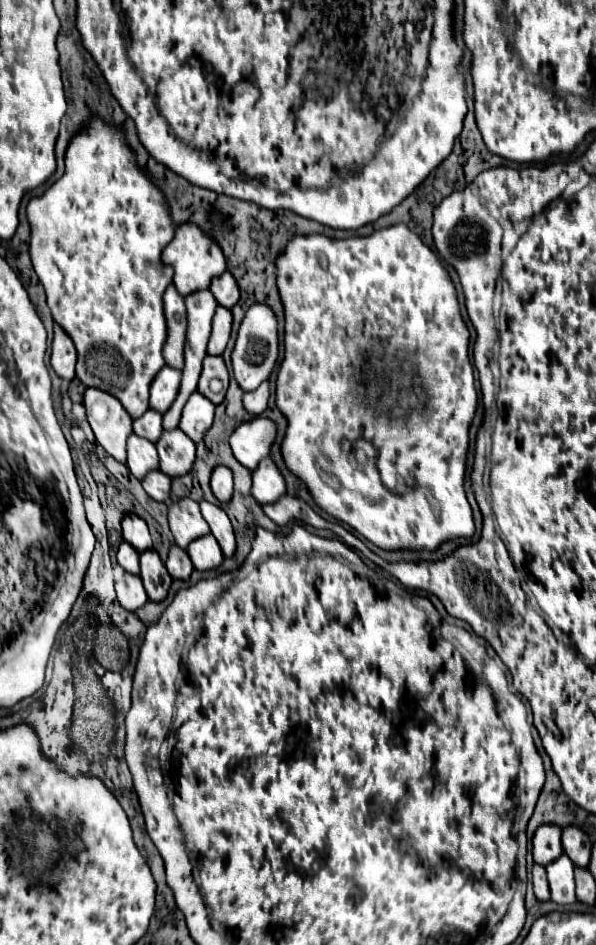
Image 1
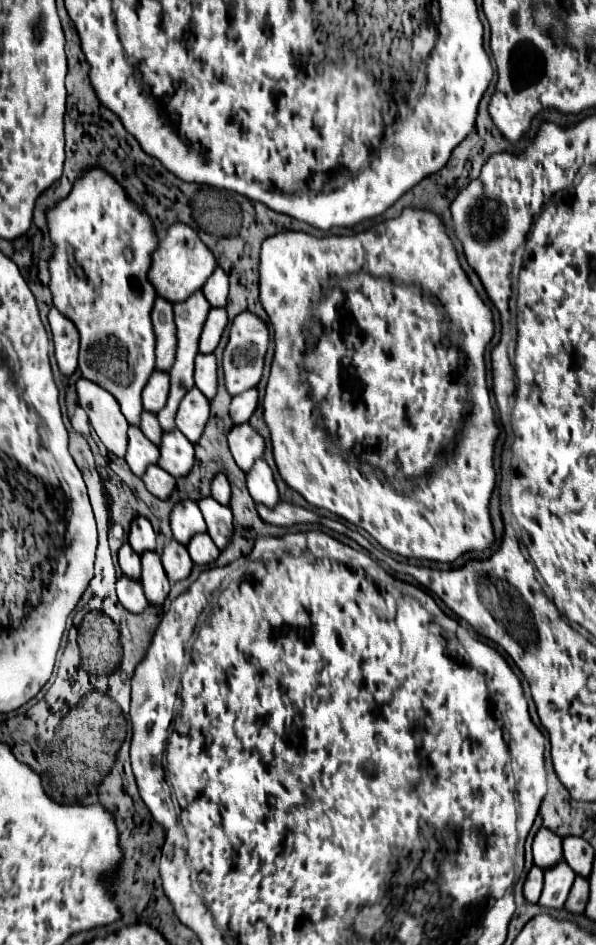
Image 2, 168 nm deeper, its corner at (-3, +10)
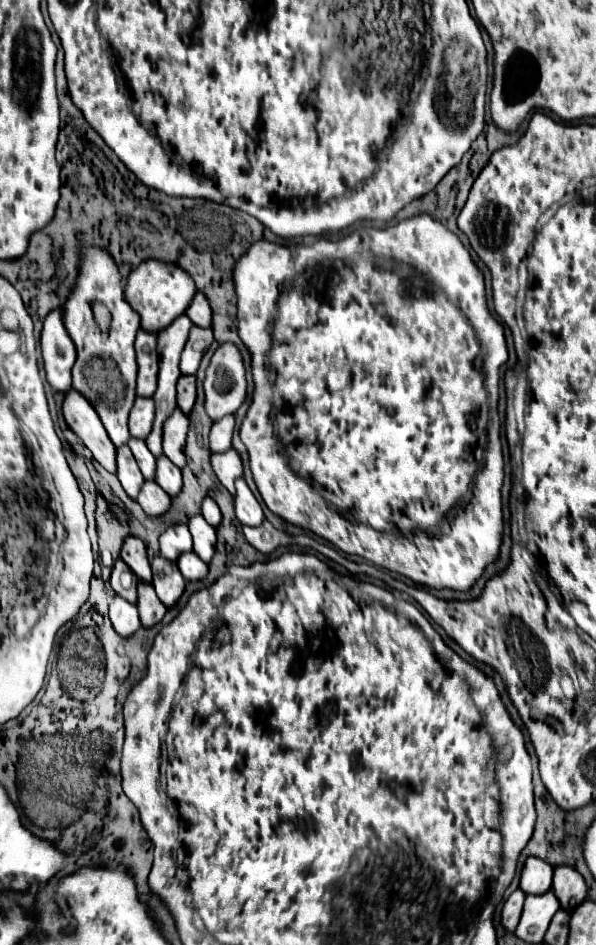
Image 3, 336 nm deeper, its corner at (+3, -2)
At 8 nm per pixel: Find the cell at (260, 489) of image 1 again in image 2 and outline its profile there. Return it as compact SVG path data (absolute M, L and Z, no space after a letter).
M258 459L254 467L246 473L246 485L254 503L262 503L266 507L274 507L278 503L278 489L274 483L274 475L264 459Z

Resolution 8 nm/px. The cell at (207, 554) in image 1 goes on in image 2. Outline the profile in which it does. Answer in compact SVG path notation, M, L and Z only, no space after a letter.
M206 533L194 535L192 541L188 543L188 551L190 551L190 557L196 565L214 563L218 559L218 553L220 553L218 547L212 543L212 539Z

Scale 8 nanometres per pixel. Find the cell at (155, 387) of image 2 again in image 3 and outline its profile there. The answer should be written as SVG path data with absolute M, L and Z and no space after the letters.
M138 397L132 411L130 411L130 435L146 439L148 431L152 429L154 421L154 399L152 397Z

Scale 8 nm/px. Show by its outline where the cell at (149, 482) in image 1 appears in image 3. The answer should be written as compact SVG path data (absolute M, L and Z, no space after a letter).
M146 481L140 489L138 495L138 503L142 505L142 509L146 511L146 515L150 517L160 517L168 511L170 507L170 497L158 487L156 481Z

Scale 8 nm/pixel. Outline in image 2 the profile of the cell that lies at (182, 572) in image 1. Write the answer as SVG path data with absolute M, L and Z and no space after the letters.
M170 541L164 547L160 559L162 559L164 571L166 571L170 583L186 579L190 575L190 571L192 571L192 565L194 565L188 551L186 551L186 547L182 543L178 543L178 541Z

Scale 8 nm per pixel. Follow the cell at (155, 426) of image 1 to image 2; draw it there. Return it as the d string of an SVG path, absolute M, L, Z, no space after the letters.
M144 411L144 413L142 413L142 421L140 421L140 431L142 431L154 445L160 445L162 429L160 429L160 425L158 425L156 415Z

